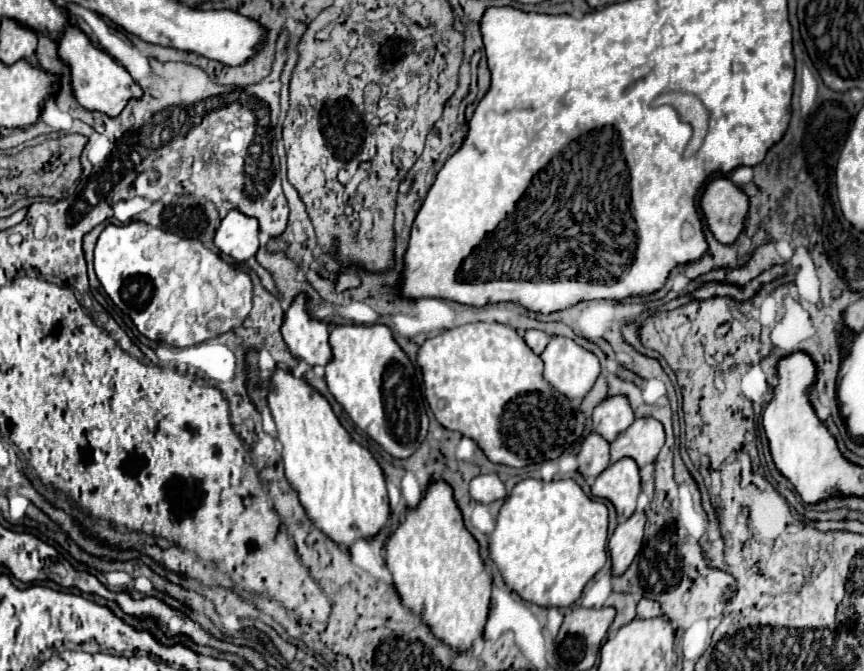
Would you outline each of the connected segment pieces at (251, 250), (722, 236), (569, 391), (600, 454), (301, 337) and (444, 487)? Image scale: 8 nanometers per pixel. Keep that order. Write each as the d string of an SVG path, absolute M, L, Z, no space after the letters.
M230 210L216 230L214 244L236 262L252 258L258 252L258 220L244 216L238 210Z
M714 178L700 194L700 210L714 238L722 244L732 244L742 232L748 196L728 178Z
M554 336L548 342L546 350L540 354L540 358L544 362L544 372L542 372L544 380L554 390L562 392L564 396L570 396L572 400L582 400L590 392L590 388L594 386L594 382L596 382L596 378L600 374L598 358L592 352L584 350L582 346L578 346L574 340L564 338L564 336Z
M592 432L584 438L576 458L578 458L578 472L586 478L596 478L610 464L610 444L602 436Z
M306 294L294 298L284 314L282 336L294 358L310 366L326 366L332 360L328 344L328 324L312 320L306 312Z
M430 482L418 508L406 512L406 518L386 542L386 564L394 576L402 604L408 606L418 618L422 618L422 622L432 630L434 638L452 646L456 652L470 650L474 640L484 632L492 586L478 554L478 542L464 528L462 514L452 496L452 488L446 482Z

